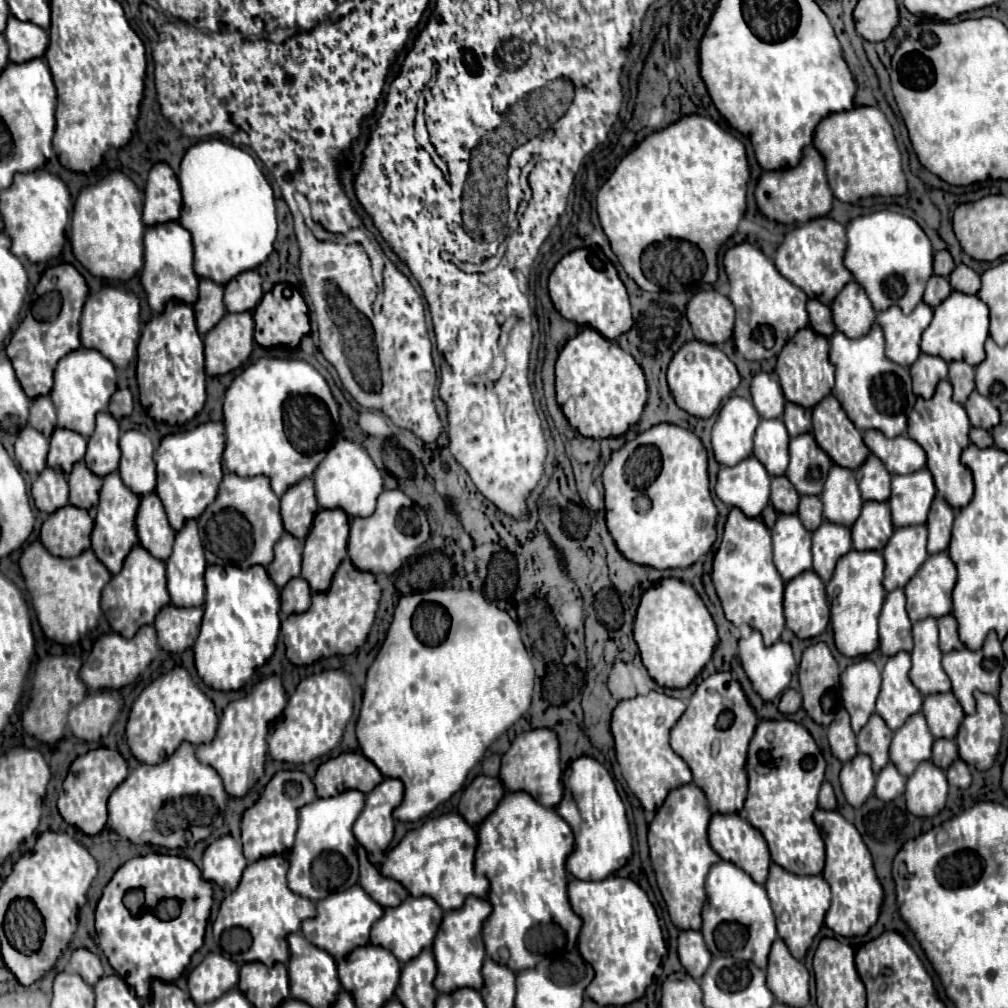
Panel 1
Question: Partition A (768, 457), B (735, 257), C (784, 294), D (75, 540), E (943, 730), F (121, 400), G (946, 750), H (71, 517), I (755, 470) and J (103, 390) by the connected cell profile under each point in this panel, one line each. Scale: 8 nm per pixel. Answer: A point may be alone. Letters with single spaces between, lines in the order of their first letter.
A
B C
D H
E
F
G
I
J

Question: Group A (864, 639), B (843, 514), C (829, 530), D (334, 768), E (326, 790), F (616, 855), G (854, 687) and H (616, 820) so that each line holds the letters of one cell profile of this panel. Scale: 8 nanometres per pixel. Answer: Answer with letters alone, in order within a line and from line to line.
A
B
C
D E
F H
G

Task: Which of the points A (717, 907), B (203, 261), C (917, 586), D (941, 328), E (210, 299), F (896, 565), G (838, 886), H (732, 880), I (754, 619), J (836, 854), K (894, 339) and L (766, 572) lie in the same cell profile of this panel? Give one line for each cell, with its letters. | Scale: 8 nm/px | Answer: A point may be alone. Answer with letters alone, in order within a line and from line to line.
A H
B
C
D
E
F
G J
I L
K

